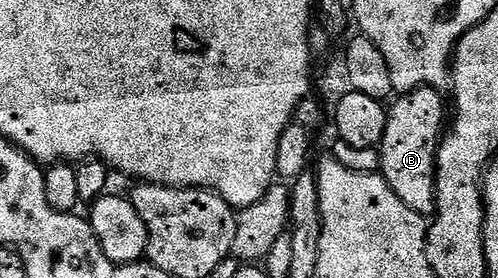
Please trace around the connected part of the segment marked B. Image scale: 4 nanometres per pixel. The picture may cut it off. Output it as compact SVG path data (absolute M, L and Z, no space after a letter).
M427 86L397 95L388 108L386 134L379 147L380 175L410 210L425 218L436 215L436 151L446 128L446 100L440 95L437 89Z

